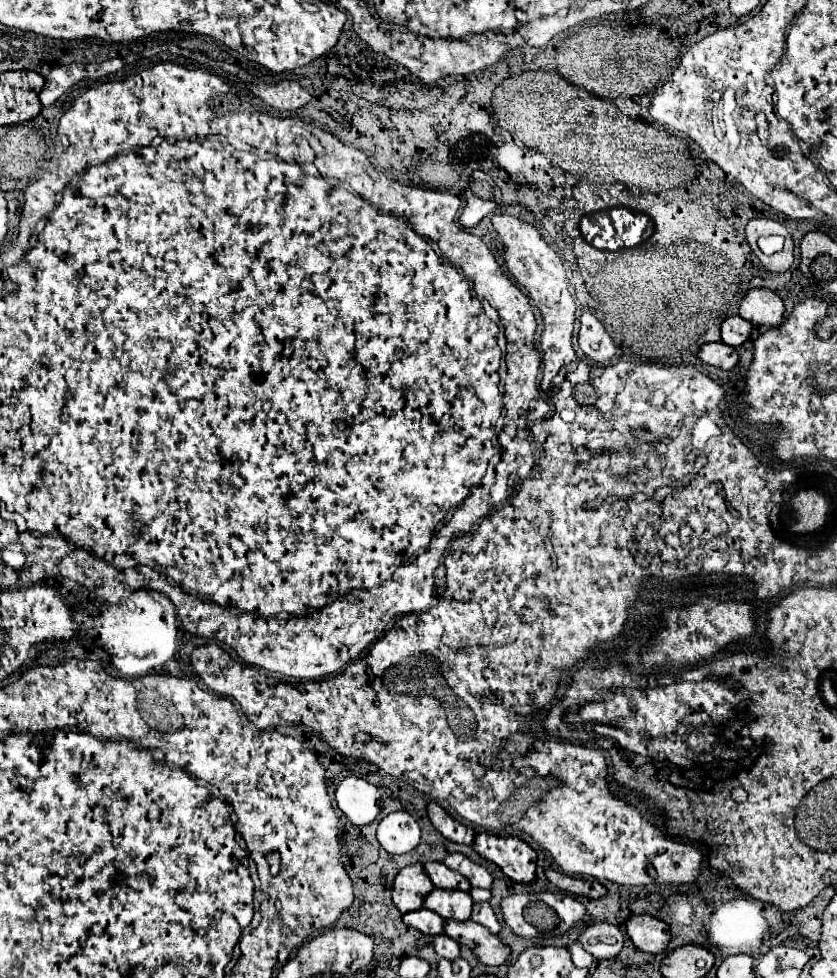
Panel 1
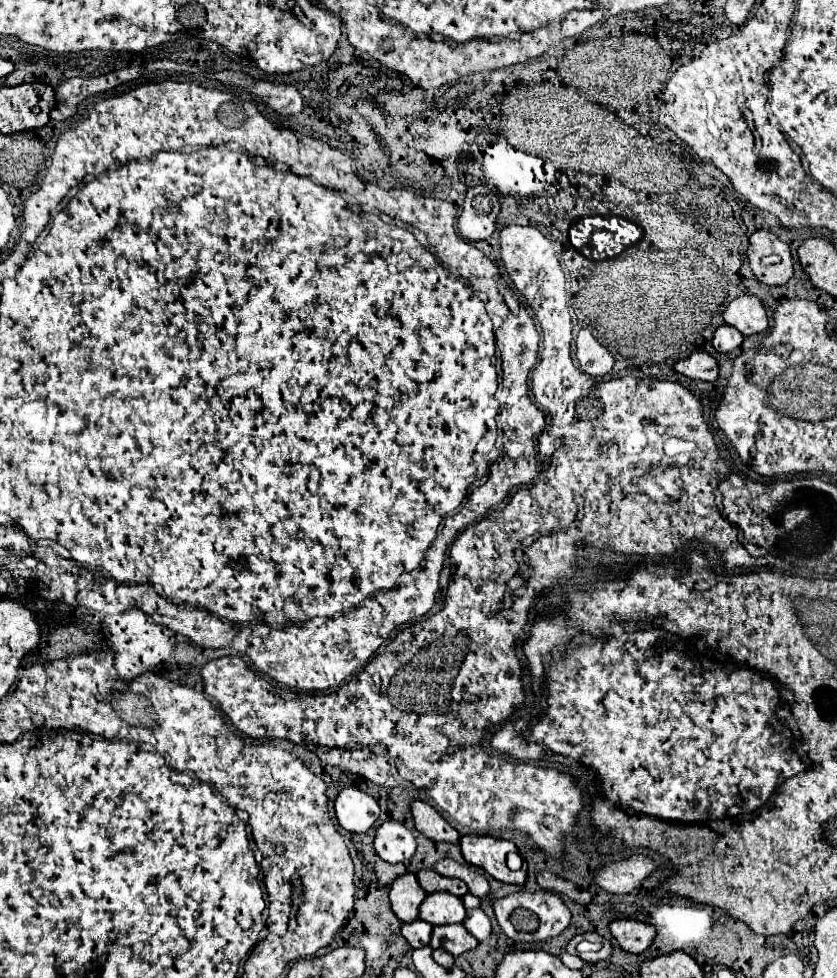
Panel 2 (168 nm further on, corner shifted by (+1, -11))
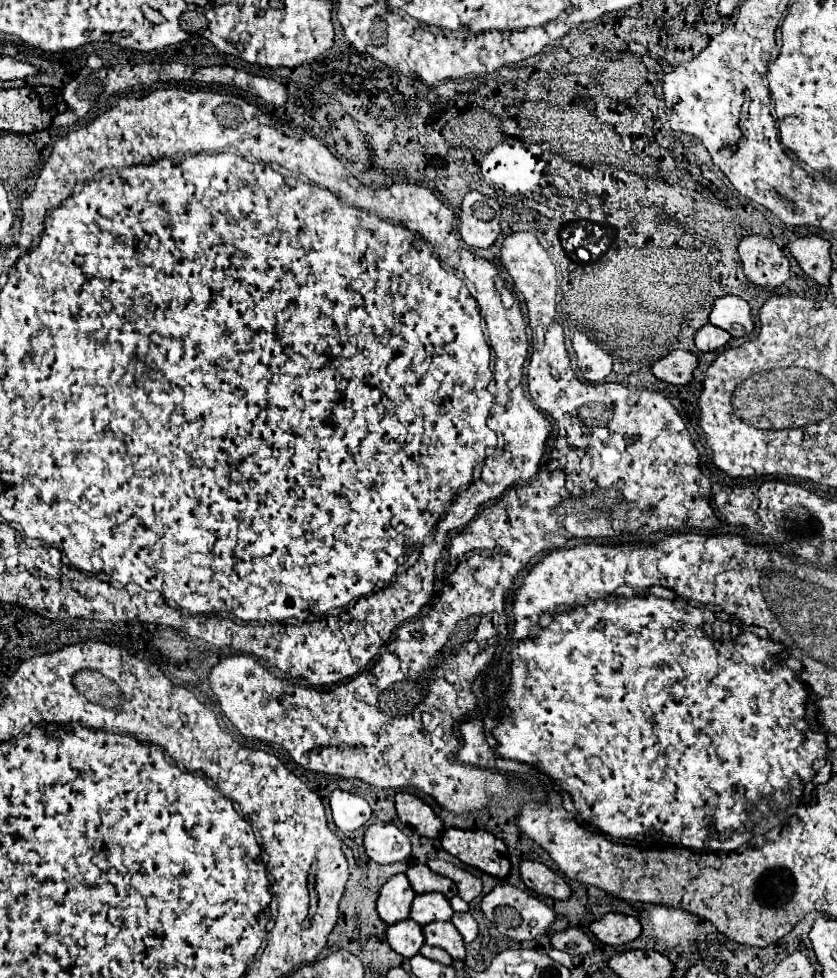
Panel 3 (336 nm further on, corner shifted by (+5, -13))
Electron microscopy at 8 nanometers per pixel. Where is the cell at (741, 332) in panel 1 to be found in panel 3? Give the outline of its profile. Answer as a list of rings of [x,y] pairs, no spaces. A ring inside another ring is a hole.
[[[705,324],[695,336],[695,346],[701,352],[717,352],[729,340],[731,340],[731,334],[727,330],[721,330],[721,328],[713,326],[713,324]]]

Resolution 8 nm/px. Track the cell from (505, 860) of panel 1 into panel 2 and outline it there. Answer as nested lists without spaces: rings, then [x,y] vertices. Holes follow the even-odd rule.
[[[465,834],[459,838],[459,848],[467,864],[483,868],[487,874],[505,884],[525,884],[525,868],[511,872],[505,864],[507,852],[517,852],[513,842],[495,836]]]

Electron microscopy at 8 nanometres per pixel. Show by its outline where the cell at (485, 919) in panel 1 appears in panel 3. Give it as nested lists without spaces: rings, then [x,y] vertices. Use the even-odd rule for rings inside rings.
[[[465,912],[465,914],[455,914],[455,916],[451,918],[451,922],[453,922],[453,924],[455,924],[455,928],[461,932],[463,940],[465,940],[467,944],[469,944],[469,942],[473,942],[473,940],[477,938],[479,928],[477,928],[475,918],[473,918],[469,912]]]

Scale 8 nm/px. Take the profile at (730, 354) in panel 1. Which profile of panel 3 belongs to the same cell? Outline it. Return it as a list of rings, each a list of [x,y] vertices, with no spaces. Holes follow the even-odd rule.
[[[673,350],[665,358],[657,360],[651,372],[669,384],[689,384],[693,372],[699,366],[699,358],[687,350]]]

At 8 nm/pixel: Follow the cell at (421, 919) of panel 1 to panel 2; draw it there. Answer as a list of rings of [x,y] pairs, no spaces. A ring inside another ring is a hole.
[[[415,920],[415,922],[401,926],[401,934],[411,944],[411,948],[427,946],[431,940],[431,930],[433,930],[433,926],[429,922],[423,922],[423,920]]]

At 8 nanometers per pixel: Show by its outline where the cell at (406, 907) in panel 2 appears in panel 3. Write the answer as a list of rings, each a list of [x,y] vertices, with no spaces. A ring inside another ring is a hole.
[[[395,874],[379,890],[377,912],[387,924],[397,924],[397,922],[409,918],[413,898],[415,898],[415,892],[409,886],[407,876],[405,874]]]

